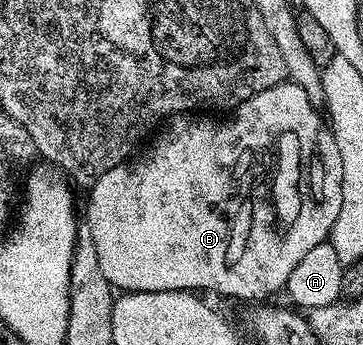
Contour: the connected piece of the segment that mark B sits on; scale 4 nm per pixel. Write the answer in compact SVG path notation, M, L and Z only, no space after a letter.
M286 81L279 85L271 85L271 89L263 89L263 93L255 93L255 97L247 97L247 101L232 108L224 117L210 117L205 113L186 113L164 120L163 126L152 136L151 142L140 154L115 165L115 169L107 169L107 173L99 176L93 182L93 186L88 188L89 208L86 211L84 208L83 219L91 229L91 237L95 241L95 253L99 253L99 269L103 269L103 277L107 277L107 281L114 289L120 289L125 293L218 291L219 294L230 295L233 299L265 301L268 300L265 299L268 295L275 294L277 290L280 292L295 270L295 265L299 265L299 261L303 261L303 257L307 257L307 253L311 253L315 245L328 240L331 229L335 225L335 217L339 217L339 205L343 205L345 163L339 157L339 145L335 145L332 130L323 125L322 116L320 119L317 115L320 115L318 108L311 105L305 90L297 83Z

